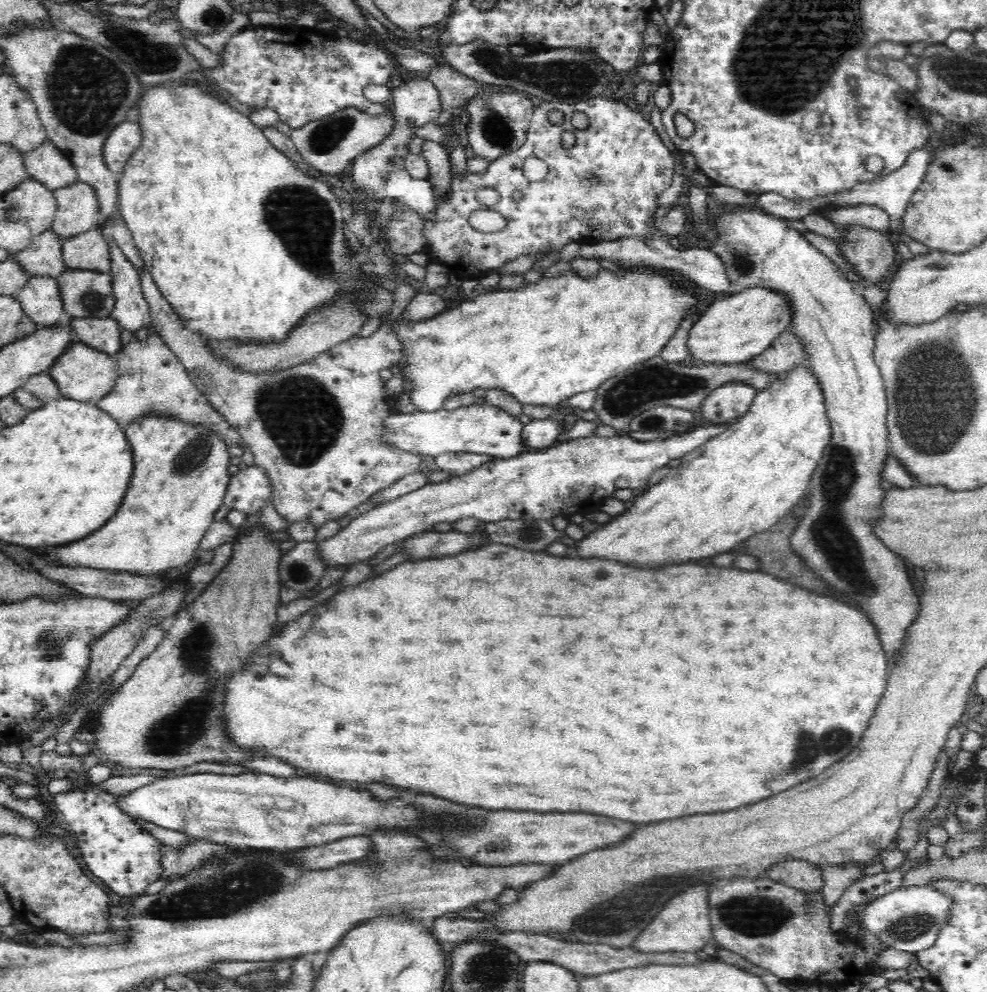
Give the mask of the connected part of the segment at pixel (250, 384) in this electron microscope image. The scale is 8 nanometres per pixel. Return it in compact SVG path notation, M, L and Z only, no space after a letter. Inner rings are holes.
M147 269L140 271L140 284L149 304L150 326L185 366L193 385L216 413L238 431L243 444L254 454L255 465L268 475L275 510L288 522L305 520L317 527L322 526L329 520L344 517L352 508L419 470L422 455L394 447L387 438L386 420L390 418L392 408L388 394L384 392L384 382L380 380L380 370L396 366L404 358L403 342L393 329L393 321L400 317L417 294L412 285L400 284L396 290L388 290L393 293L393 304L386 321L370 336L354 336L317 354L310 362L275 371L251 372L228 363L209 345L206 337L185 327L183 319L163 297Z

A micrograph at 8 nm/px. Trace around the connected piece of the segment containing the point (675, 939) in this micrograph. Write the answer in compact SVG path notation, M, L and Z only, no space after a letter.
M696 883L678 891L672 899L664 904L664 908L656 914L652 923L636 938L632 948L648 952L698 952L706 944L713 942L711 916L709 911L710 883Z

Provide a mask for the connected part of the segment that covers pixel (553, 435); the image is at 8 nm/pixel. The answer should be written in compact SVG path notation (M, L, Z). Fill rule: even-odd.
M533 419L523 426L522 441L528 450L542 450L558 444L557 438L564 431L562 426L553 419Z

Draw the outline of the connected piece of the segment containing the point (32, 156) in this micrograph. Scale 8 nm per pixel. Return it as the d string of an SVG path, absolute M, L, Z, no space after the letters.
M50 140L23 155L29 179L41 182L46 189L57 191L79 182L76 167Z

